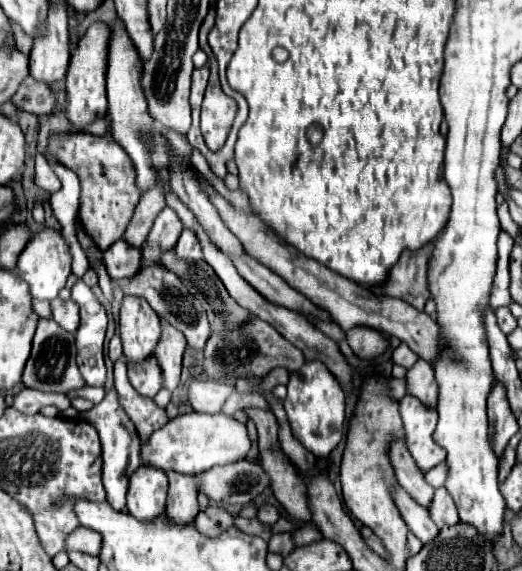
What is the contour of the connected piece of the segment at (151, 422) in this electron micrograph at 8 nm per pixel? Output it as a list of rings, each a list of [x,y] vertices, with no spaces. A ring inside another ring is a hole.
[[[122,359],[114,363],[114,387],[120,395],[122,407],[126,409],[128,417],[136,425],[136,431],[138,431],[138,437],[142,443],[146,443],[146,439],[152,435],[154,429],[160,429],[168,423],[166,411],[158,409],[158,405],[152,399],[142,397],[130,385],[128,375],[126,375],[126,363]]]

